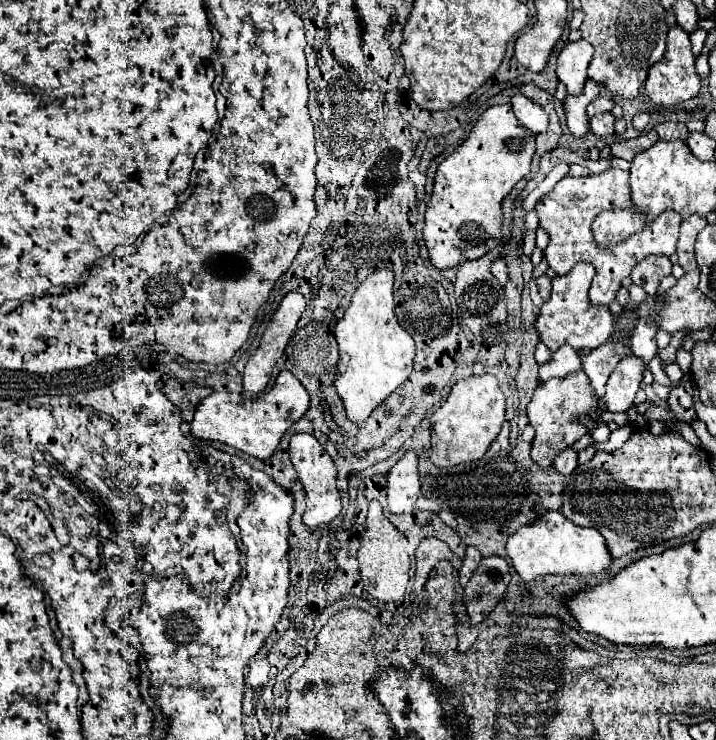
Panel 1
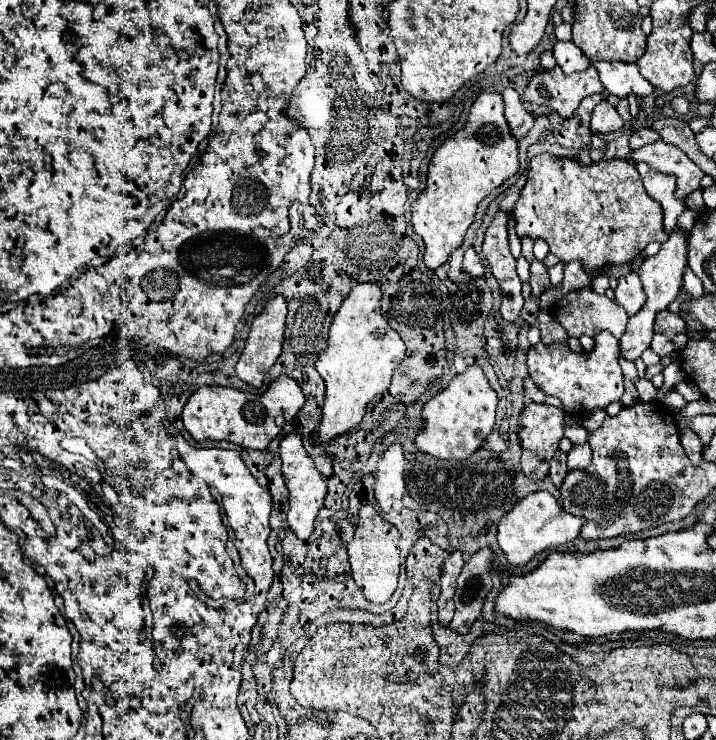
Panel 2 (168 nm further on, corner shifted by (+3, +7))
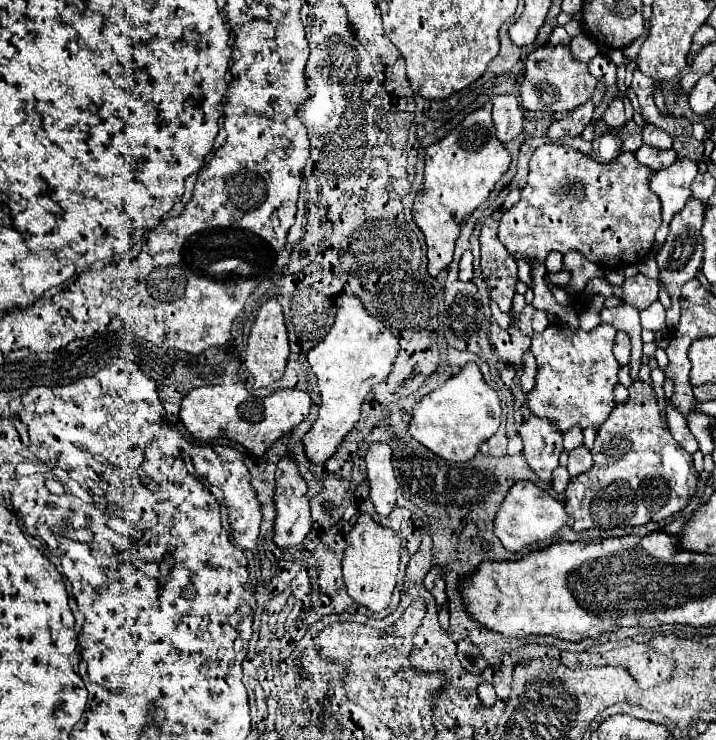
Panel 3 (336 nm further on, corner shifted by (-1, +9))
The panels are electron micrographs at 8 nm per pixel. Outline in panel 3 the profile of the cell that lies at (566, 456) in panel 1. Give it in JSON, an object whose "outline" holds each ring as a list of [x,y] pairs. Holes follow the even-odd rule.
{"outline":[[[557,466],[557,470],[553,470],[553,488],[555,488],[555,492],[563,492],[567,482],[569,482],[567,468],[565,466]]]}

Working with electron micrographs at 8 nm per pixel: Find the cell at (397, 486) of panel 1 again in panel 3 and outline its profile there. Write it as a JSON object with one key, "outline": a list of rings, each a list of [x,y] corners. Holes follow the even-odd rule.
{"outline":[[[371,444],[365,454],[367,478],[371,484],[371,502],[377,514],[387,516],[397,506],[397,478],[393,472],[393,450],[387,444]]]}

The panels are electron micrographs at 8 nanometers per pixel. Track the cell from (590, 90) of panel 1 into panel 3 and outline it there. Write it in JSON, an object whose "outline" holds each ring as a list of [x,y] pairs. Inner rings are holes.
{"outline":[[[543,46],[525,58],[525,80],[519,88],[519,94],[525,110],[573,112],[593,96],[595,88],[597,78],[589,74],[587,64],[577,64],[571,60],[569,46]]]}

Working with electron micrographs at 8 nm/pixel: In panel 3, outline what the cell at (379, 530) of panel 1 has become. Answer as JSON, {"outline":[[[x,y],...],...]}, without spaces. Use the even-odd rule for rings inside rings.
{"outline":[[[367,512],[361,514],[357,524],[347,534],[347,550],[345,550],[345,558],[343,558],[343,578],[345,578],[349,596],[355,602],[359,602],[375,612],[385,610],[391,602],[391,592],[397,584],[399,556],[401,556],[399,536],[393,530],[377,524],[371,518],[371,514],[367,514]]]}

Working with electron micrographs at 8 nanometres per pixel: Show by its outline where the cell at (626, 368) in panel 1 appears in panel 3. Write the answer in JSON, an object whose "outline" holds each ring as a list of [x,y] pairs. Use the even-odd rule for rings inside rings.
{"outline":[[[561,322],[547,326],[543,334],[533,334],[531,352],[537,360],[535,390],[527,396],[531,414],[555,420],[561,432],[589,424],[603,424],[615,408],[613,388],[619,384],[619,362],[613,358],[613,342],[617,330],[609,324],[599,324],[591,332],[571,330]]]}

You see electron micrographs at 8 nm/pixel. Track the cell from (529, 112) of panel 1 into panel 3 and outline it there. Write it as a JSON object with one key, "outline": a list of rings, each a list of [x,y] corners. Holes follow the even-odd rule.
{"outline":[[[513,94],[493,98],[493,122],[497,128],[497,138],[501,142],[509,142],[523,132],[525,116]]]}

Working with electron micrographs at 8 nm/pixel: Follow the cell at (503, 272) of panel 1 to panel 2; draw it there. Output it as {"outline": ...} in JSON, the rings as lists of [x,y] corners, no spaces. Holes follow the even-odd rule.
{"outline":[[[467,248],[467,250],[465,250],[463,268],[461,268],[461,270],[463,270],[465,274],[469,274],[469,276],[483,276],[485,266],[483,266],[483,262],[479,260],[479,256],[475,254],[473,248]]]}

